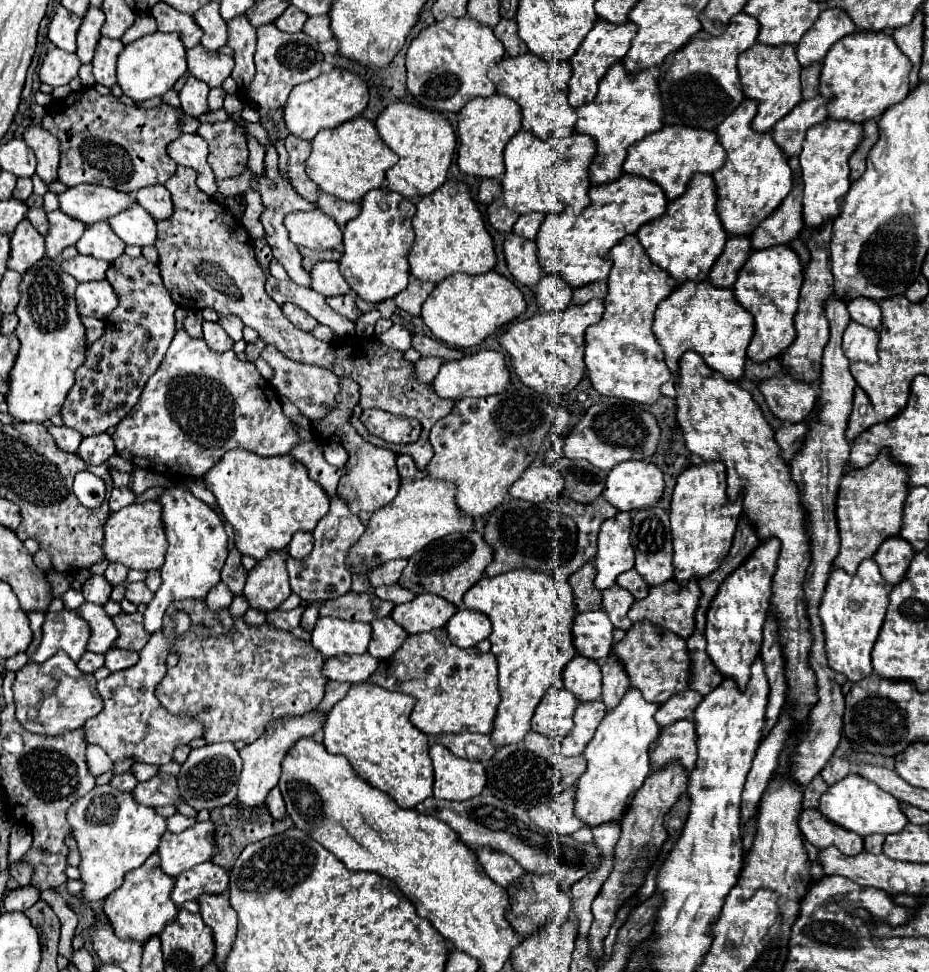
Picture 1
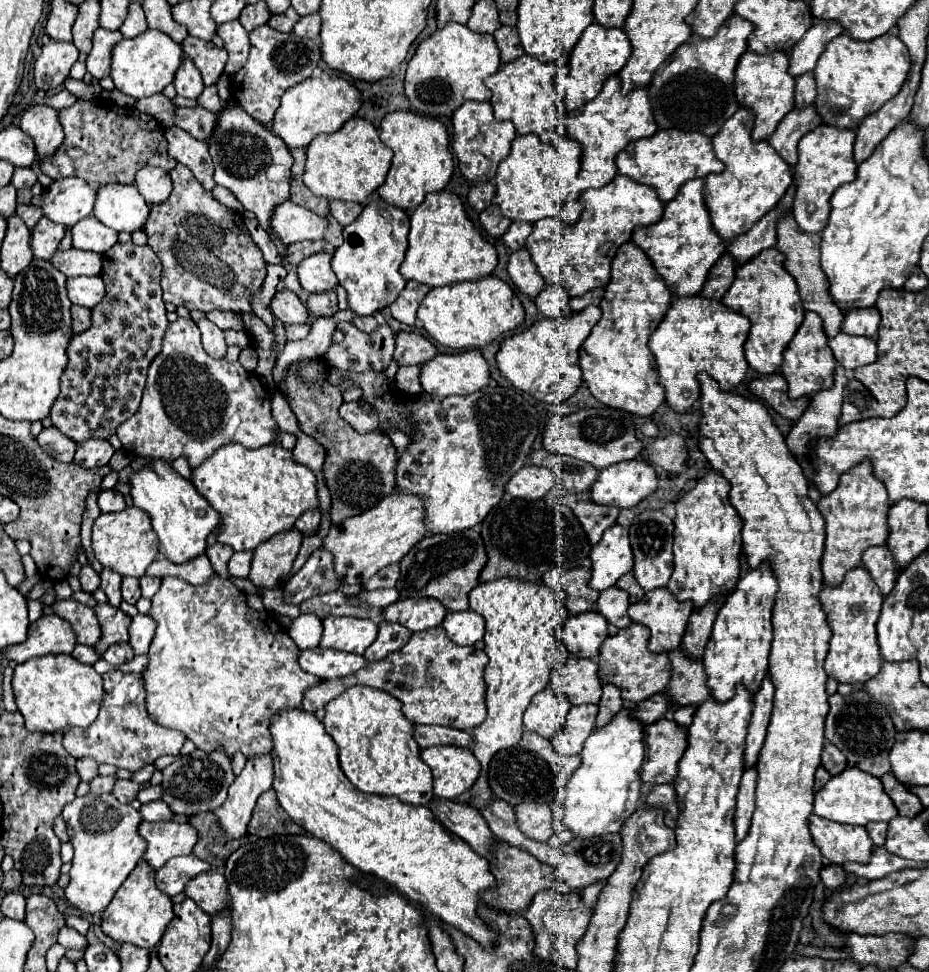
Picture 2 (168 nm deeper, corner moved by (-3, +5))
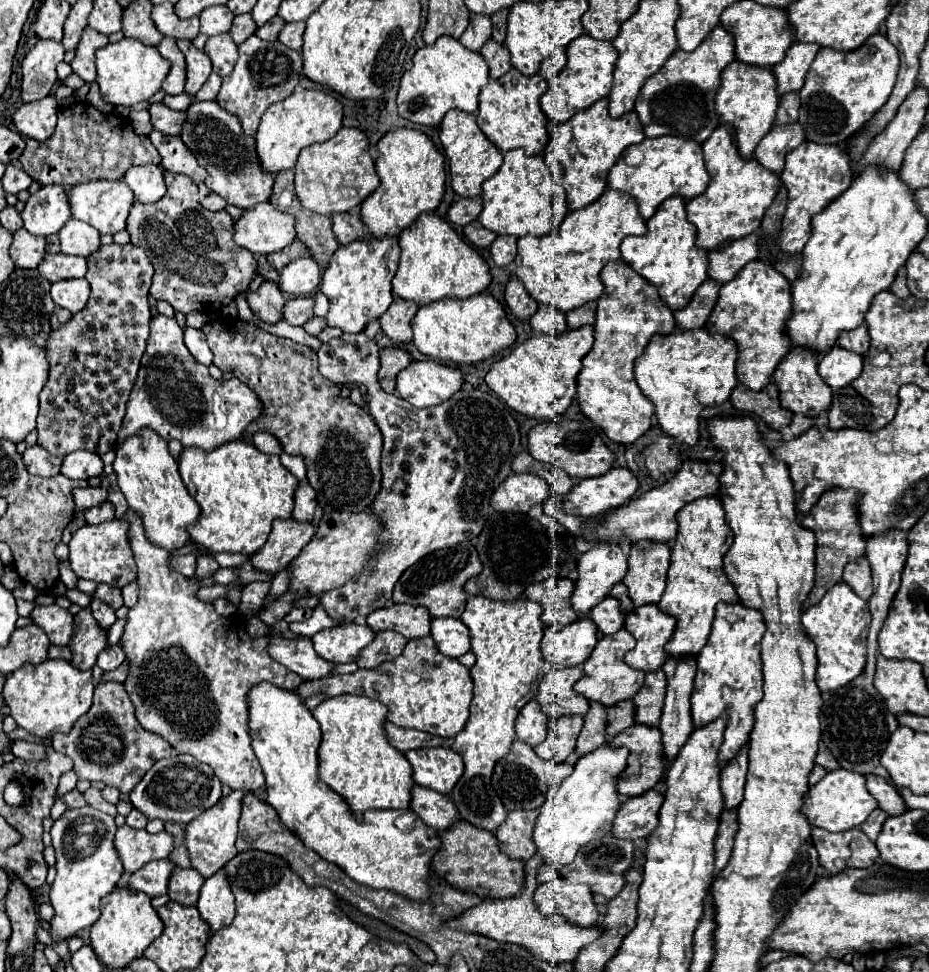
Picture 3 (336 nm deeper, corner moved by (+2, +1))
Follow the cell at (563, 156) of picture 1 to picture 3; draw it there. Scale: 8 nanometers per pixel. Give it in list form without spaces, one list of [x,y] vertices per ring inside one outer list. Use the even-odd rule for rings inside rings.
[[[514,148],[504,154],[504,164],[500,170],[488,178],[482,186],[482,200],[484,210],[480,212],[478,220],[488,230],[496,234],[512,234],[512,236],[526,236],[526,234],[550,234],[556,228],[554,222],[554,190],[560,186],[562,166],[550,168],[542,154],[528,156],[522,148]]]

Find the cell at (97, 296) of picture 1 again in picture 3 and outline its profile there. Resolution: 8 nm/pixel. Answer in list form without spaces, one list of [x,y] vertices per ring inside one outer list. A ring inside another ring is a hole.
[[[86,278],[52,284],[52,300],[58,306],[70,310],[72,314],[80,312],[86,306],[88,296],[90,296],[90,284]]]

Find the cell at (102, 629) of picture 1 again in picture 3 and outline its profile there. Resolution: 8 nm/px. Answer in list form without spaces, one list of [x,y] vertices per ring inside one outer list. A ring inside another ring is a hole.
[[[58,604],[36,606],[30,616],[34,624],[46,630],[52,644],[68,646],[74,638],[74,616],[66,608],[60,608]]]

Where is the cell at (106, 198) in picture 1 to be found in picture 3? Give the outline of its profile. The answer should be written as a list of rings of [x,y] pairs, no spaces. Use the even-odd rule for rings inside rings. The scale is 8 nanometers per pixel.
[[[62,184],[42,186],[36,194],[30,194],[22,212],[24,228],[30,234],[50,236],[56,234],[72,218],[68,192]]]

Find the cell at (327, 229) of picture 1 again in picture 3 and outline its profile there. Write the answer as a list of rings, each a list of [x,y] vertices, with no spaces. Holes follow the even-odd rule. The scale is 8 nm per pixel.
[[[266,202],[266,204],[258,204],[254,206],[254,210],[244,210],[244,216],[236,222],[236,234],[234,240],[248,248],[254,254],[270,254],[270,252],[280,252],[286,246],[290,246],[296,240],[296,230],[294,230],[296,218],[288,212],[278,210],[274,204]]]

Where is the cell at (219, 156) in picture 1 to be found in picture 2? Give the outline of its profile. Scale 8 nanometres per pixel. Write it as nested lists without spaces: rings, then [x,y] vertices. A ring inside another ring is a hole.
[[[195,106],[195,108],[175,108],[173,114],[175,114],[173,124],[183,128],[185,132],[189,132],[197,140],[205,140],[213,132],[213,128],[217,124],[215,114],[205,110],[205,108],[201,108],[201,106]]]

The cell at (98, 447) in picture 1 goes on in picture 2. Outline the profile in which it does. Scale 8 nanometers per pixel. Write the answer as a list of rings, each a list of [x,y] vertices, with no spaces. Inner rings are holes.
[[[87,440],[77,444],[77,452],[73,462],[83,466],[83,468],[99,468],[105,466],[111,456],[113,456],[113,448],[107,440]]]

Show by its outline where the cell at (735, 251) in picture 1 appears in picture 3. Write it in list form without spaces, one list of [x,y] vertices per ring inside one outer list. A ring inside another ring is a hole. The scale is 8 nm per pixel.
[[[708,278],[696,292],[694,292],[694,298],[690,300],[690,304],[678,312],[674,312],[674,318],[676,318],[676,324],[680,328],[698,328],[698,326],[704,326],[716,300],[718,300],[718,292],[720,292],[722,284]]]

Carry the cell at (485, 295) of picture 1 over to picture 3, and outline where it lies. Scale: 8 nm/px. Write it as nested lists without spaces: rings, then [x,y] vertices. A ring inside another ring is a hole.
[[[488,292],[470,298],[442,298],[420,306],[412,318],[412,330],[414,344],[422,354],[450,364],[476,364],[516,340],[516,330],[508,320],[506,308]]]

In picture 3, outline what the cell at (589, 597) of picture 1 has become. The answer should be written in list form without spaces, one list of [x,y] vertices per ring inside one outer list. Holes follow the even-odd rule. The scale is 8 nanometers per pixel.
[[[548,578],[538,584],[530,584],[526,588],[526,598],[540,602],[544,606],[542,623],[545,626],[552,624],[570,624],[578,618],[572,610],[570,596],[574,590],[574,582],[570,578]]]

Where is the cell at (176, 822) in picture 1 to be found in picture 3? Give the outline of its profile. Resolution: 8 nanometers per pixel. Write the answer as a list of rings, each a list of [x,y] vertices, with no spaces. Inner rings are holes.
[[[134,808],[134,810],[126,816],[126,824],[128,824],[128,826],[132,826],[132,828],[142,830],[142,828],[146,828],[148,818],[146,818],[146,814],[142,814],[140,810],[136,810],[136,808]]]

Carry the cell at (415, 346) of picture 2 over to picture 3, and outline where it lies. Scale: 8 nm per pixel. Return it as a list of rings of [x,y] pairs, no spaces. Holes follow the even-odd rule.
[[[390,346],[380,352],[380,362],[382,362],[382,368],[378,372],[378,382],[382,390],[390,394],[396,388],[398,372],[402,372],[406,366],[412,364],[412,356],[400,346]]]

